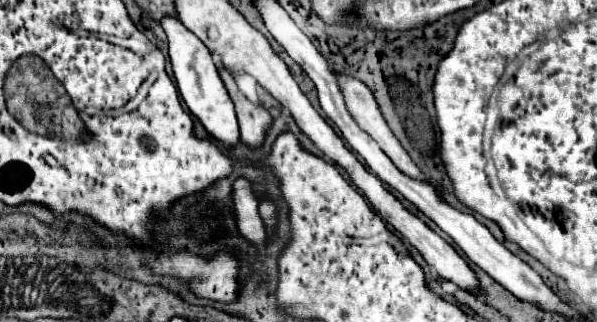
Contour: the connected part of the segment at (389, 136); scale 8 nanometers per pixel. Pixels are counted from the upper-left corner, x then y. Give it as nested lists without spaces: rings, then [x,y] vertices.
[[[342,79],[340,87],[344,91],[346,97],[346,105],[348,111],[354,115],[354,119],[358,121],[358,125],[374,135],[374,139],[378,141],[380,149],[390,157],[390,161],[408,177],[422,181],[422,173],[418,171],[418,165],[410,159],[410,155],[400,147],[400,141],[394,137],[394,133],[390,131],[390,127],[386,125],[374,95],[370,93],[370,89],[358,81],[358,79]]]

